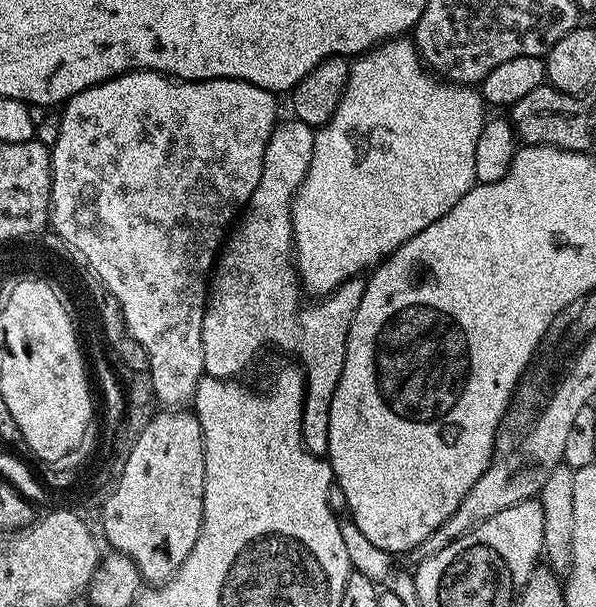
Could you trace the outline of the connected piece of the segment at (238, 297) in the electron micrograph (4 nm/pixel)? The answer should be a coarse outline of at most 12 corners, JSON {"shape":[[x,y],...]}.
{"shape":[[275,123],[217,253],[204,372],[298,356],[302,441],[328,453],[366,280],[302,301],[292,206],[315,129]]}

